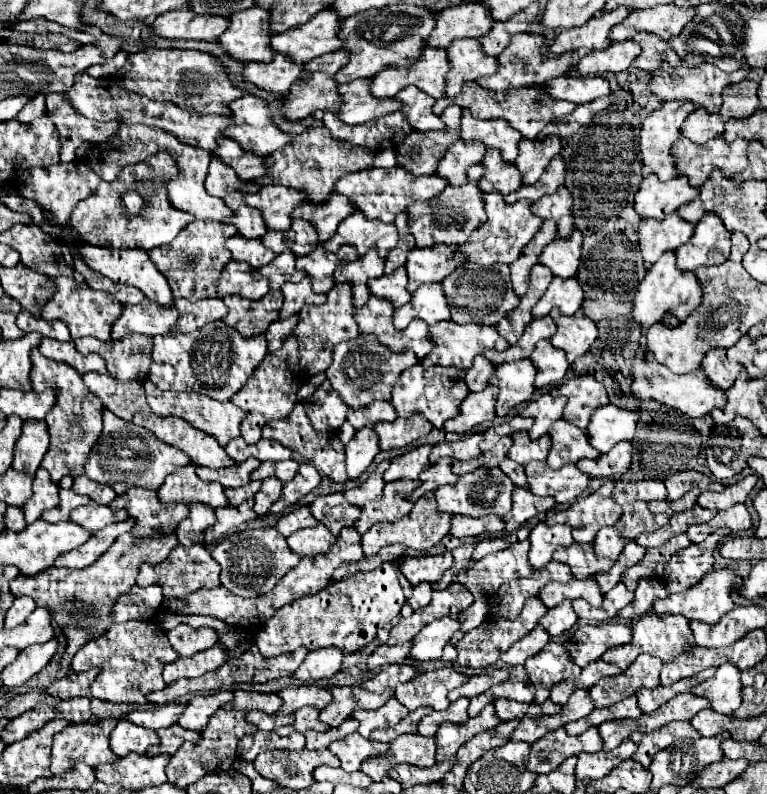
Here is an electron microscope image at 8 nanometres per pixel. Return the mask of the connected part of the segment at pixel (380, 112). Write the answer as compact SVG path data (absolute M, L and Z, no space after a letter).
M370 78L340 84L338 90L344 98L344 104L340 108L340 120L346 124L364 124L402 108L402 102L396 98L378 100L376 96L370 96Z

